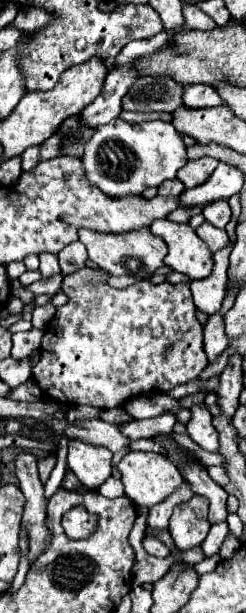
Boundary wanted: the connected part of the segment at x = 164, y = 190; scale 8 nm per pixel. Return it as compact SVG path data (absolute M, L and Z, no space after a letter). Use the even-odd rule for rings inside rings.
M177 178L175 180L167 180L167 184L161 184L159 186L159 194L161 196L179 196L183 190L185 190L185 186Z

